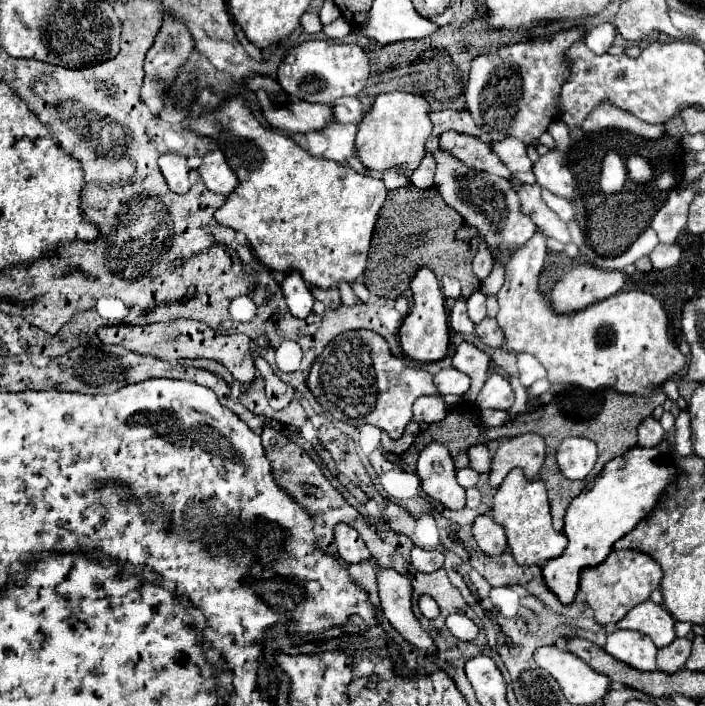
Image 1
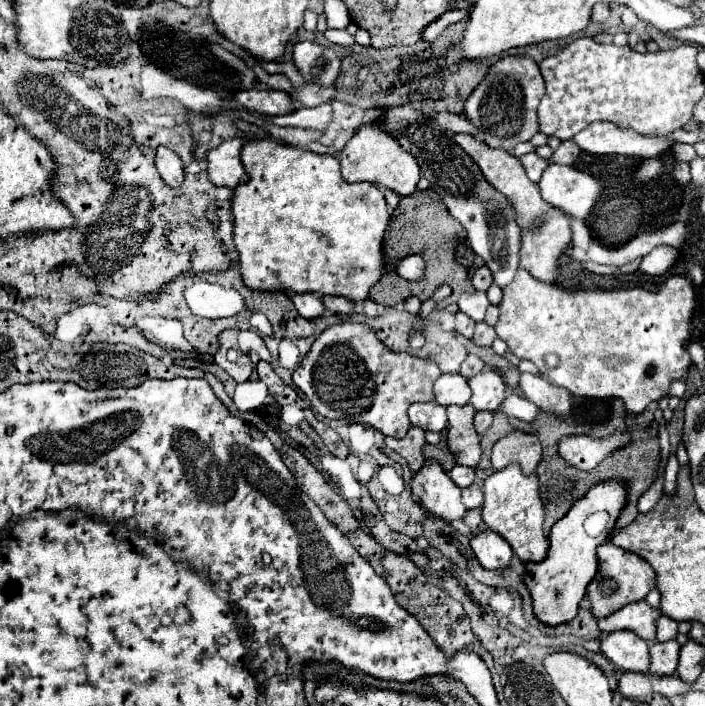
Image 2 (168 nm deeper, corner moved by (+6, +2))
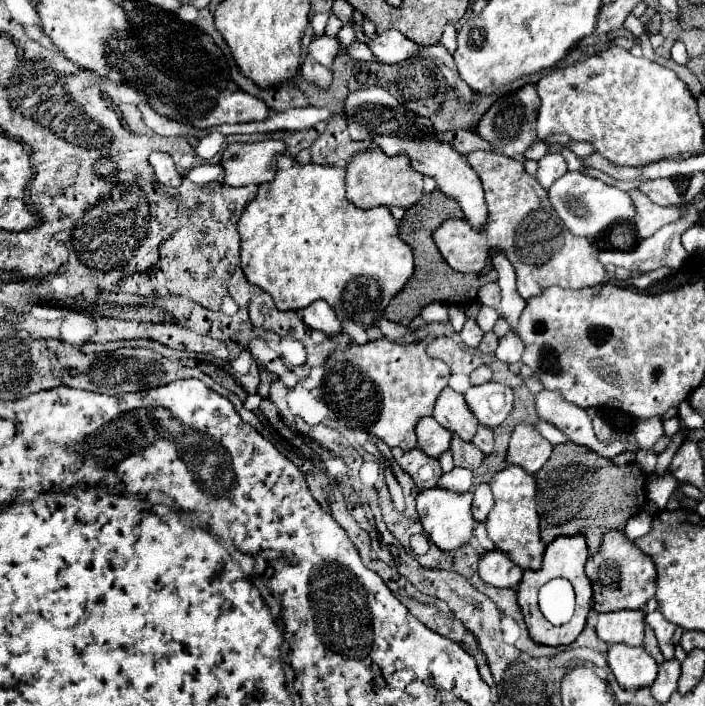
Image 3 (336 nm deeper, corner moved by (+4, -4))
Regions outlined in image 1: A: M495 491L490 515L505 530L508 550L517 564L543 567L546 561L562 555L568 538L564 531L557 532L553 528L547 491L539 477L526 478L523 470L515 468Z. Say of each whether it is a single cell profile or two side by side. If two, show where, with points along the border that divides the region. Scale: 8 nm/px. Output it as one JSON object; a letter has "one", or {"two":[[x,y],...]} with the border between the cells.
{"A":"one"}

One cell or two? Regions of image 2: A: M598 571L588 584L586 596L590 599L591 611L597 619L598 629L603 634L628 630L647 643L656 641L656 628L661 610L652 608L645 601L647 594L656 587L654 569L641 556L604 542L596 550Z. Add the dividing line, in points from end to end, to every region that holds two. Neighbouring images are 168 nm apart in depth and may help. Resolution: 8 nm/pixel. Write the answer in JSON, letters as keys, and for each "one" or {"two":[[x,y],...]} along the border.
{"A":{"two":[[644,600],[639,599],[627,603],[616,611],[597,619]]}}

